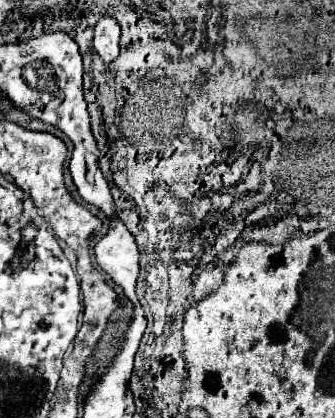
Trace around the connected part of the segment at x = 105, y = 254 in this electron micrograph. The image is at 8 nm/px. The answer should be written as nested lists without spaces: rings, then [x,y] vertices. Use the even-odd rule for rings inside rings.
[[[110,223],[108,235],[94,247],[98,265],[124,289],[124,295],[136,295],[138,247],[124,223]]]

